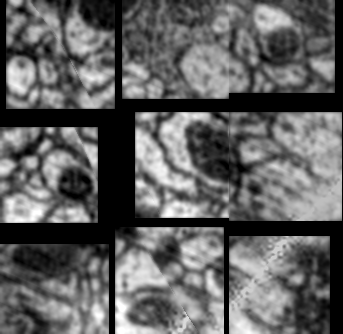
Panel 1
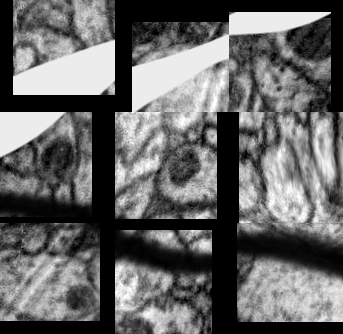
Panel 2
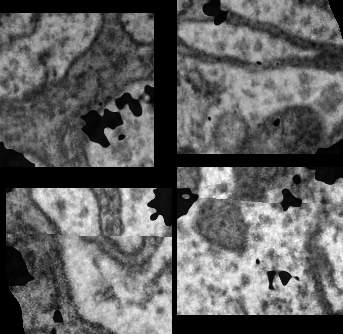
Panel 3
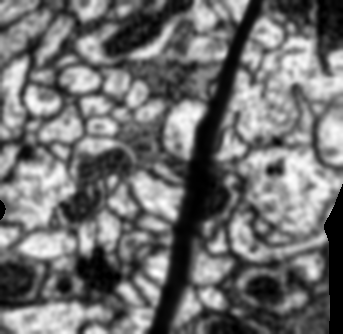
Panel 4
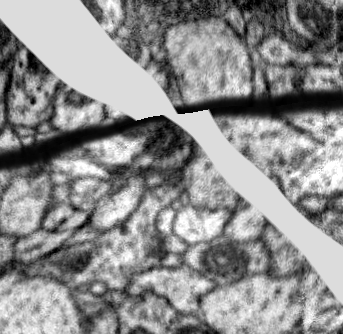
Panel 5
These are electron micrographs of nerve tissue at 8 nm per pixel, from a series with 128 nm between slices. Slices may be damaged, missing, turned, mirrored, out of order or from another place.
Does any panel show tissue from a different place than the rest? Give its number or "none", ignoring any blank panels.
3

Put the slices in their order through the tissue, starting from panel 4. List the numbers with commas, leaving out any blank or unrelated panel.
4, 1, 5, 2

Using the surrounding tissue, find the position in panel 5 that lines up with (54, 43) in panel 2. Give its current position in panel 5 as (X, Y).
(303, 82)

